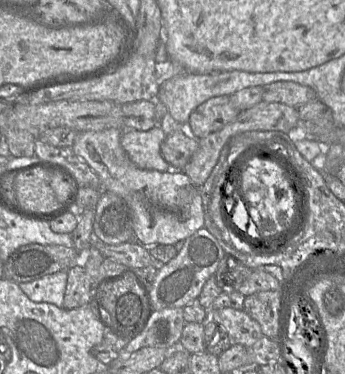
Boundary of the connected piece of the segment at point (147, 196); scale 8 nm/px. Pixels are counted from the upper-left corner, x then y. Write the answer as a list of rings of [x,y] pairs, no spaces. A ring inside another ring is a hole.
[[[123,129],[83,131],[77,135],[72,149],[98,175],[103,191],[124,199],[131,212],[135,239],[141,245],[175,245],[204,227],[204,211],[200,189],[183,171],[160,172],[138,168],[120,143]]]

